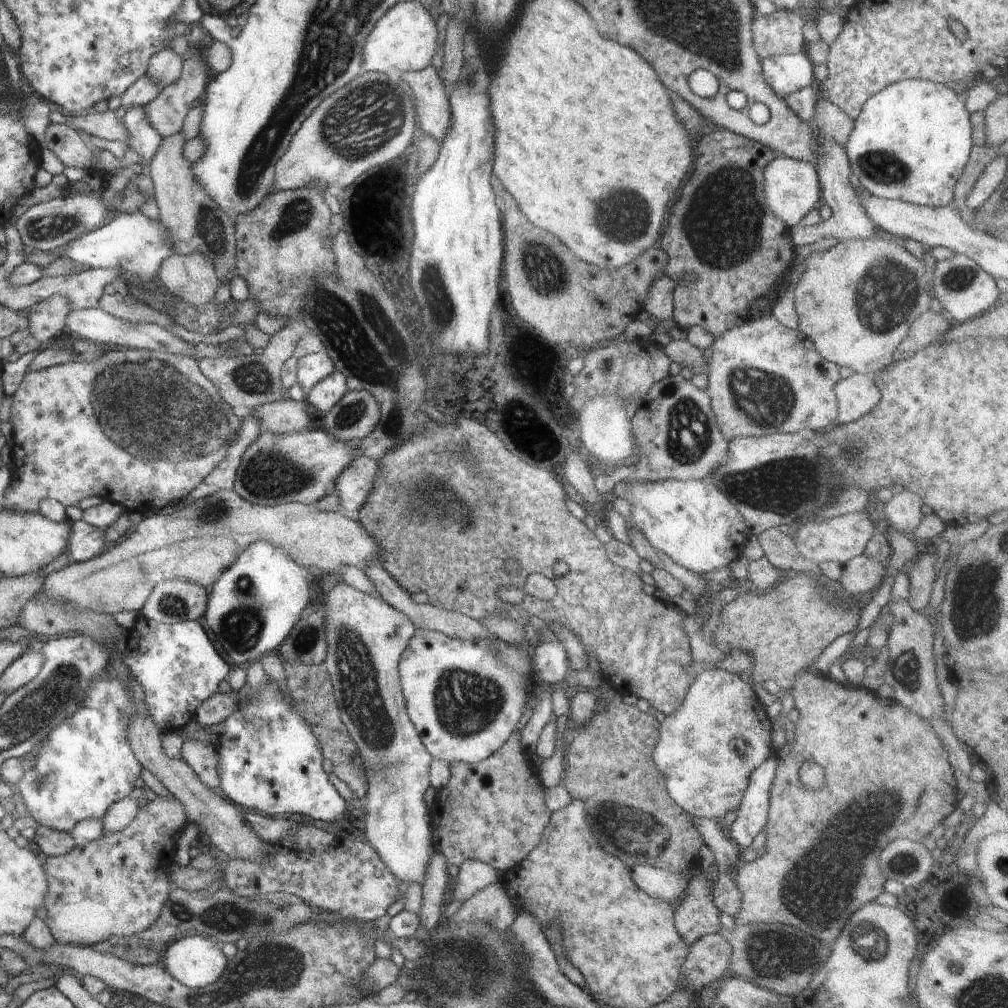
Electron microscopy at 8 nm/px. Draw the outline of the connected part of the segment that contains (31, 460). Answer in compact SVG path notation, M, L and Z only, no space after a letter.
M112 347L93 362L73 361L43 370L28 371L18 390L11 397L12 408L9 422L12 424L12 434L8 437L8 441L15 450L13 450L14 459L8 466L11 470L11 484L8 484L6 488L3 506L6 510L16 510L24 514L38 513L43 500L56 500L61 506L68 508L68 506L76 506L84 498L96 496L103 502L108 500L120 504L126 512L135 511L144 514L166 508L186 499L198 488L204 478L224 460L226 450L240 432L241 419L233 414L233 409L228 407L228 404L220 397L216 386L204 377L198 360L166 352Z

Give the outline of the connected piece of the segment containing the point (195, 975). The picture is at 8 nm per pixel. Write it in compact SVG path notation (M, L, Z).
M191 934L167 948L162 964L180 984L201 988L219 980L228 962L218 942Z

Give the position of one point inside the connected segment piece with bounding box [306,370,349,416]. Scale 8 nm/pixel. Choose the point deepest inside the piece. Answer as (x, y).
(324, 396)

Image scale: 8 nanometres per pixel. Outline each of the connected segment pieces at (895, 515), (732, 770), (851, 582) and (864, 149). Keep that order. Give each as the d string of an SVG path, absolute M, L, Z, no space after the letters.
M908 488L893 495L885 505L885 516L892 528L913 538L912 532L923 520L921 499Z
M717 667L708 668L708 670L700 672L700 676L696 676L694 684L690 686L690 690L685 696L684 702L680 704L678 712L676 712L676 714L670 714L670 716L666 716L666 718L662 720L661 737L658 738L656 748L654 748L654 765L664 774L666 789L671 800L685 812L688 812L688 814L701 819L725 818L729 812L734 812L734 810L739 808L744 792L746 792L750 782L751 775L775 750L772 742L773 725L771 719L765 715L766 712L766 708L760 703L753 688L749 684L746 684L742 678L739 678L737 674L731 674Z
M865 553L852 558L842 566L840 582L844 592L851 597L858 598L860 594L875 589L880 582L883 583L883 578L886 576L886 565L870 560Z
M910 78L888 84L863 105L860 116L854 121L852 134L846 140L845 150L851 161L852 175L870 195L916 206L942 208L952 203L955 185L973 146L970 113L959 89L924 78Z

